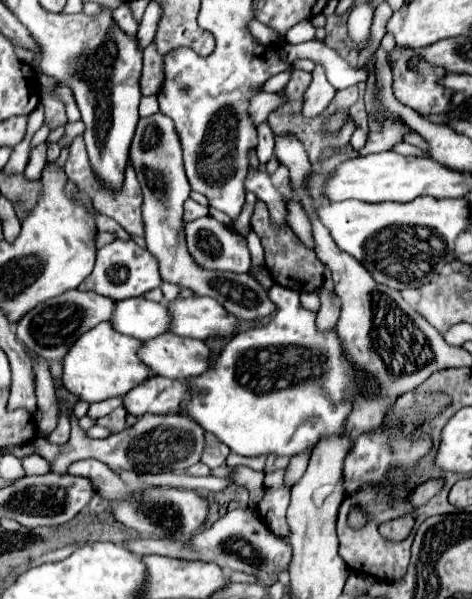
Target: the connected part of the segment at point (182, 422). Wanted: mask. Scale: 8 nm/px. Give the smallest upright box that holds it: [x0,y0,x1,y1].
[36,414,204,474]

